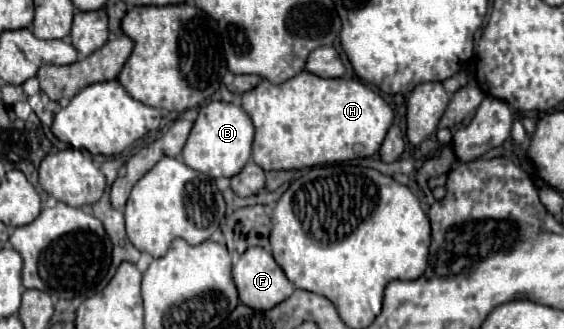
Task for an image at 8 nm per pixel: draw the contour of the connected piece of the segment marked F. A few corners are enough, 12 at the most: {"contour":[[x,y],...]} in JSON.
{"contour":[[263,248],[233,266],[239,300],[271,310],[295,286]]}

